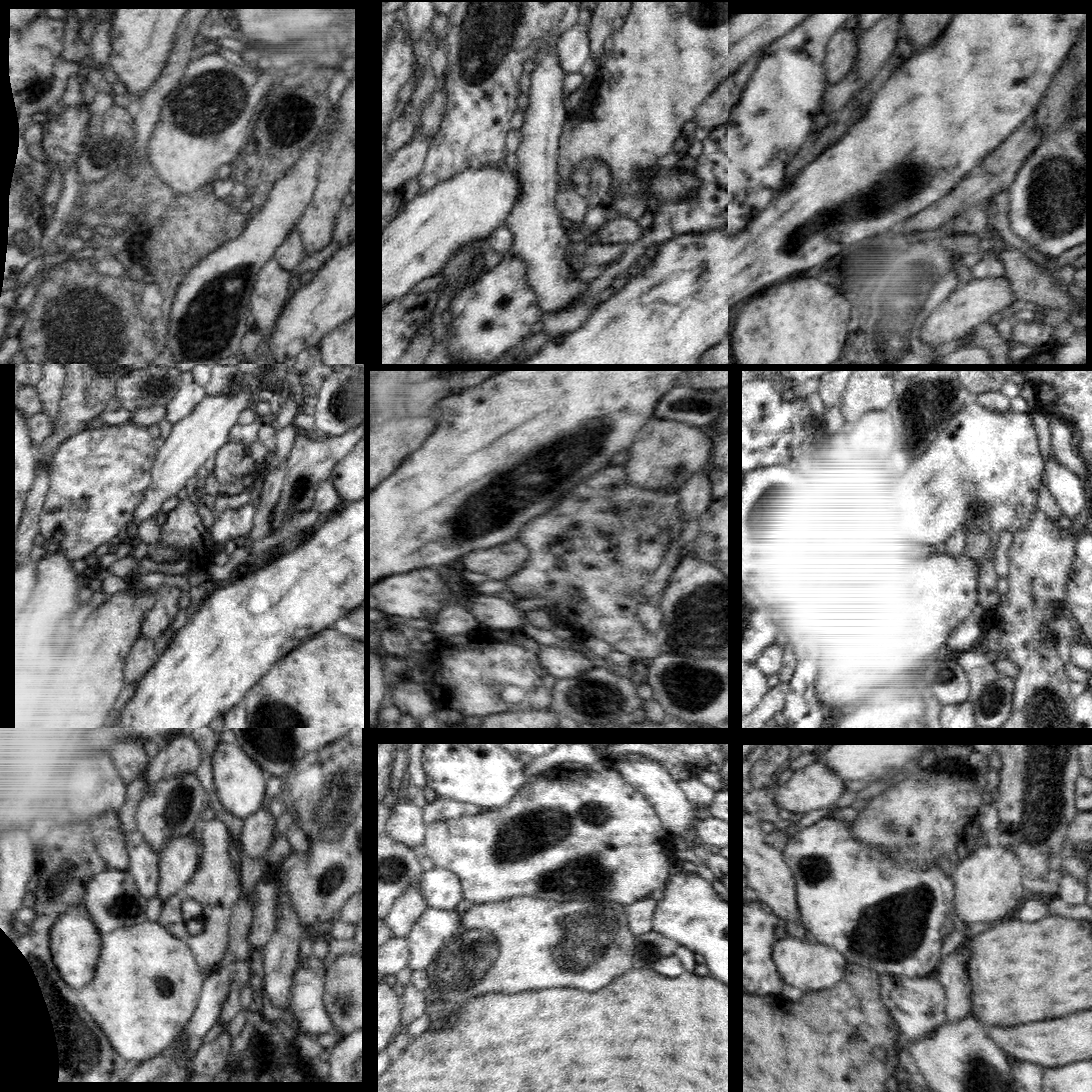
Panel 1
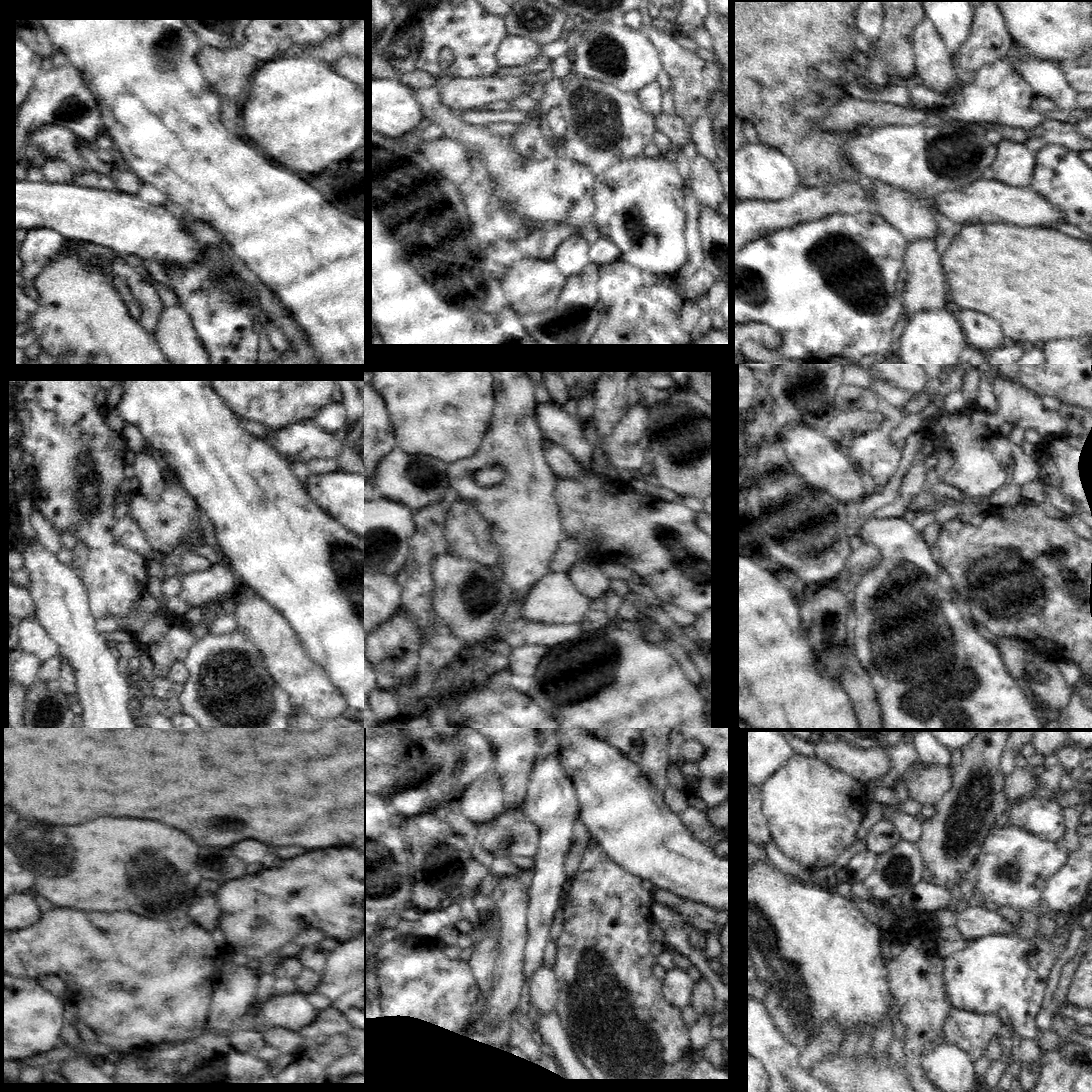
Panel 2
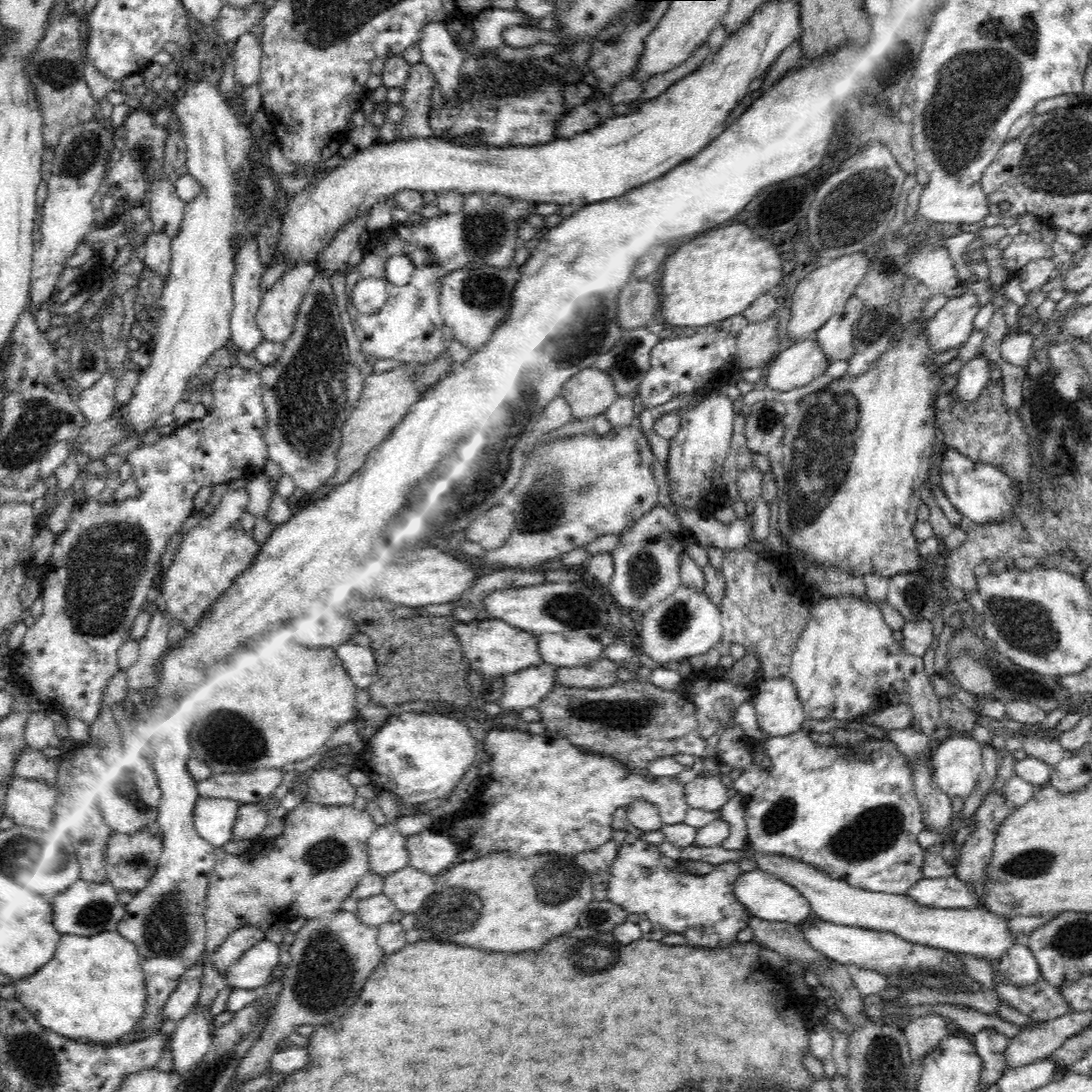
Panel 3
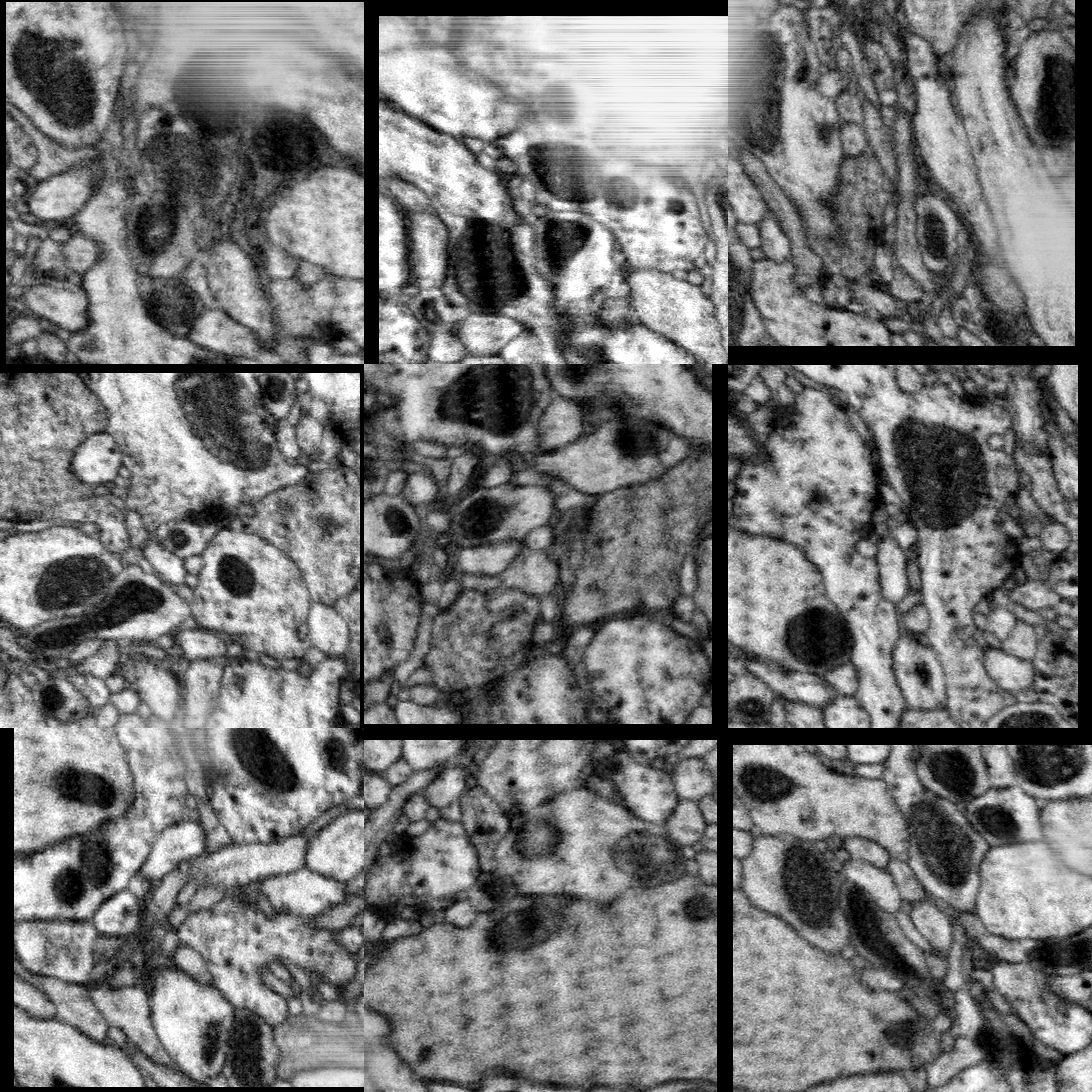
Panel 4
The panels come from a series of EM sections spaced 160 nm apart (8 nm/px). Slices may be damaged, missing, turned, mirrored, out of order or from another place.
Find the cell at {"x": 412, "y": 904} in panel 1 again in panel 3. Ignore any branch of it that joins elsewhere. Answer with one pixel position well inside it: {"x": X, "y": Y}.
{"x": 387, "y": 856}

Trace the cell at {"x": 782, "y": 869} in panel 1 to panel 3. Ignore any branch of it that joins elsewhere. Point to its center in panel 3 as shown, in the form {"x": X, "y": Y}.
{"x": 976, "y": 932}

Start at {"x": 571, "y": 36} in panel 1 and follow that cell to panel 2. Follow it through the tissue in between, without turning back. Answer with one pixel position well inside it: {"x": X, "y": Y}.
{"x": 678, "y": 987}

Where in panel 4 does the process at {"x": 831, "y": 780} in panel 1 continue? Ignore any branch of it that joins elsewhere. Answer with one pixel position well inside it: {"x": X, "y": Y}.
{"x": 327, "y": 630}

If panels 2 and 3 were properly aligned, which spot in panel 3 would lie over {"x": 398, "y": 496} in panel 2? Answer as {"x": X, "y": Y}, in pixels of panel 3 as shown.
{"x": 63, "y": 901}

